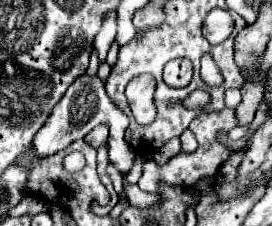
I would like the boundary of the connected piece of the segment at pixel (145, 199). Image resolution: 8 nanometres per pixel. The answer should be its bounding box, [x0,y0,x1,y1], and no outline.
[124,175,158,207]

